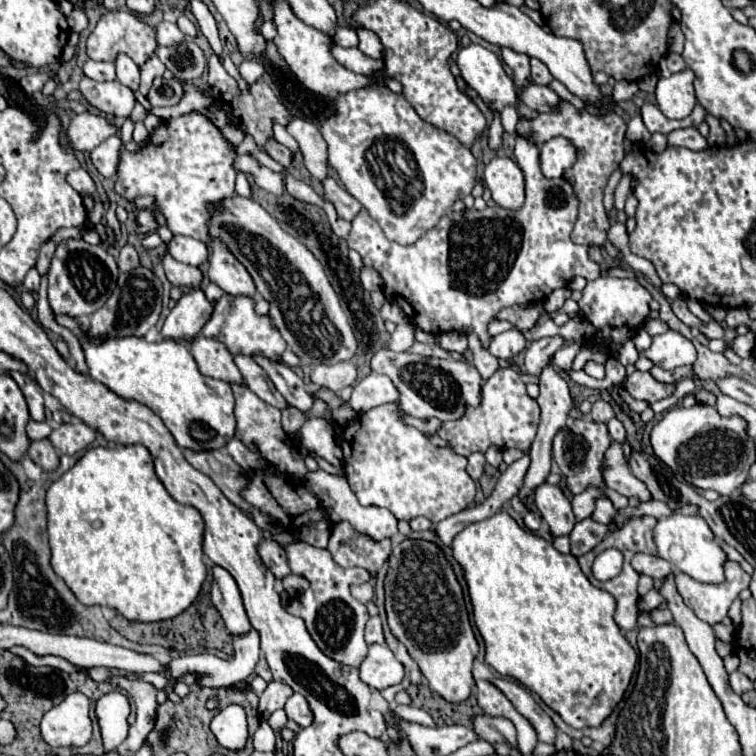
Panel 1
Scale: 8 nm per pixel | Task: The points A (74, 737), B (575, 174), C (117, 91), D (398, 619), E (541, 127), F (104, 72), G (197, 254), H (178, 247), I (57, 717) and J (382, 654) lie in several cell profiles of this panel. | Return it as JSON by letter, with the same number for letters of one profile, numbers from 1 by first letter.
{"A":1,"B":2,"C":3,"D":4,"E":2,"F":5,"G":6,"H":6,"I":1,"J":7}

